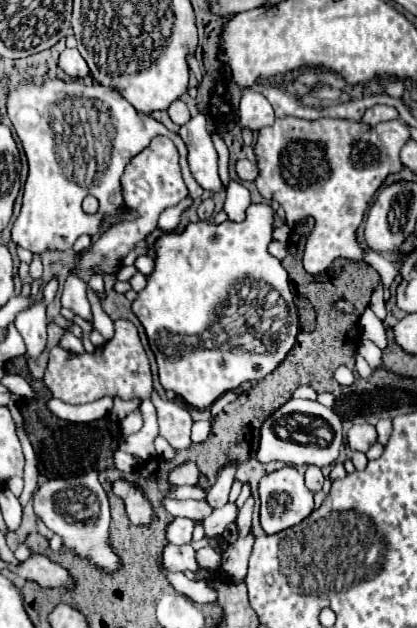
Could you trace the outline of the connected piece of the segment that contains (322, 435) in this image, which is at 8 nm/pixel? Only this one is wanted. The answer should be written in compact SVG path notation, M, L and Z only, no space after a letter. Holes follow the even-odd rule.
M289 399L283 407L279 407L279 411L275 411L275 415L271 415L271 419L265 419L263 421L263 427L261 427L261 439L259 439L259 449L255 453L255 457L261 461L261 463L271 463L271 461L281 461L281 463L287 463L287 465L317 465L317 467L325 467L325 465L333 465L337 455L339 455L339 447L343 442L343 428L342 421L339 421L337 413L331 411L331 409L325 409L321 407L319 403L315 401L303 401L303 399ZM291 413L303 413L303 415L309 415L313 419L313 423L309 427L299 427L299 431L295 433L303 433L307 429L307 441L305 443L297 443L297 441L283 441L275 435L273 431L273 423L285 415L291 415Z

